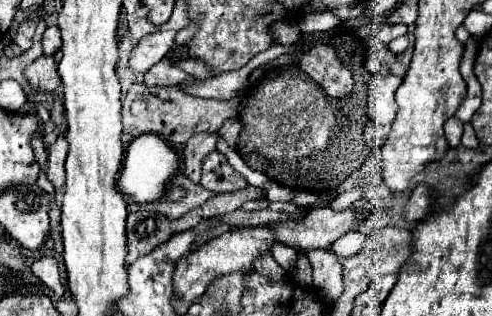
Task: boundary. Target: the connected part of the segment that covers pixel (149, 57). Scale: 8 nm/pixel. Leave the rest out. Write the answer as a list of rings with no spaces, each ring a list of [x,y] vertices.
[[[169,30],[169,32],[155,32],[141,38],[141,42],[137,42],[133,52],[129,54],[129,68],[145,74],[175,46],[173,44],[175,34],[177,34],[175,30]]]

